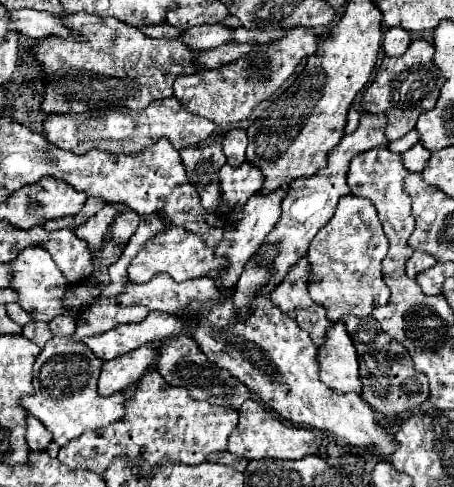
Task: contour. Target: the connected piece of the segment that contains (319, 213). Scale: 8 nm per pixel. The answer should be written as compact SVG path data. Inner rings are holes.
M362 113L360 125L356 127L356 131L350 135L344 135L342 141L328 153L326 169L318 169L312 177L300 177L300 179L294 179L290 183L288 195L282 201L282 217L280 217L278 225L274 227L274 231L270 231L266 237L266 241L278 241L280 243L280 255L278 255L278 261L274 261L274 277L270 279L270 285L266 285L266 289L262 289L262 295L268 295L282 281L282 277L288 273L288 269L298 261L298 257L302 257L308 251L312 237L330 221L338 199L342 195L352 193L350 185L346 181L350 159L356 157L358 153L368 151L368 149L388 145L388 139L384 135L386 123L388 123L386 115Z

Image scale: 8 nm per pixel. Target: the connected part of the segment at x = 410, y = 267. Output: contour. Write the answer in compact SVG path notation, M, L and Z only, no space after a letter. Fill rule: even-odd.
M414 251L412 257L410 257L408 263L406 263L406 273L408 273L410 279L414 279L420 271L426 271L426 269L430 269L430 267L434 267L434 265L436 265L434 257L430 257L430 255L422 253L422 251Z

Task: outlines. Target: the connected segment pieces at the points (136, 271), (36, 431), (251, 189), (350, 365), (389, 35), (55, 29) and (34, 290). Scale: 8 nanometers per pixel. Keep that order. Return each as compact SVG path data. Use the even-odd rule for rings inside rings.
M172 225L168 231L162 231L162 235L148 241L146 247L132 259L132 263L128 267L128 277L134 283L146 283L158 273L168 273L174 281L182 283L182 281L188 281L188 279L204 277L207 265L219 266L213 267L216 268L212 271L212 275L214 275L226 263L225 258L216 256L215 249L206 247L206 241L198 233L190 233L186 229Z
M26 417L26 423L28 423L28 431L26 431L26 441L28 441L28 447L32 451L40 451L40 449L46 449L48 443L52 441L52 433L42 425L42 421L38 421L36 417Z
M244 161L240 167L224 165L220 169L220 191L224 197L220 213L224 217L232 217L234 213L238 213L248 197L262 189L262 181L264 173L248 161Z
M342 321L334 323L334 329L326 335L326 345L318 351L320 379L336 393L362 393L358 353L350 341Z
M390 27L386 29L384 33L384 41L382 41L382 47L386 51L386 55L390 57L402 57L406 53L406 49L410 47L412 39L410 39L410 33L402 27Z
M18 9L10 11L10 29L18 29L22 35L34 37L34 39L46 39L46 37L78 37L72 29L62 25L62 21L46 11L34 11L34 9Z
M30 247L30 249L24 249L24 253L12 265L14 265L14 281L10 283L10 287L14 287L20 293L18 303L22 305L22 309L26 309L32 315L32 319L50 321L56 315L66 311L62 305L62 299L69 284L64 281L62 273L56 269L50 253L38 247Z

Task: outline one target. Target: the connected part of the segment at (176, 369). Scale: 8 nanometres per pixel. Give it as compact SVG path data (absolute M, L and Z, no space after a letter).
M182 333L182 337L174 337L174 341L168 341L166 345L160 345L160 355L158 355L156 367L166 381L170 381L174 385L184 385L194 399L238 409L246 399L252 397L252 393L250 393L250 389L246 389L246 385L242 385L236 377L232 377L230 373L218 369L212 361L208 361L206 355L200 351L200 347L194 343L194 339L186 333Z

